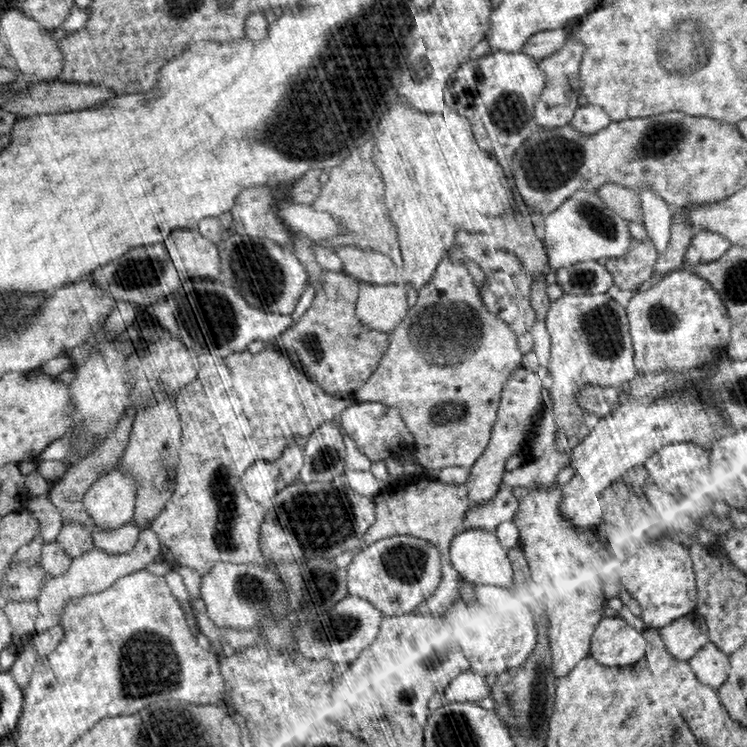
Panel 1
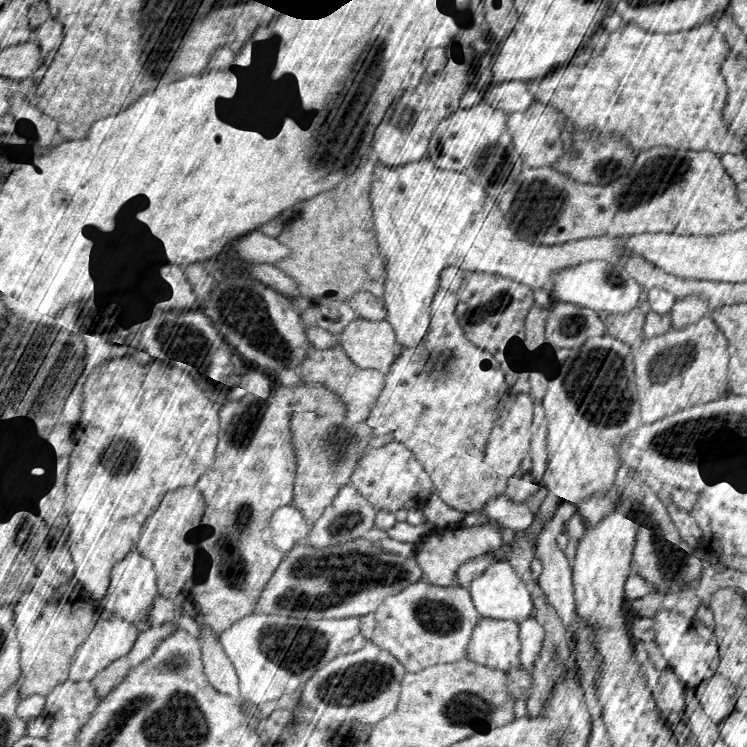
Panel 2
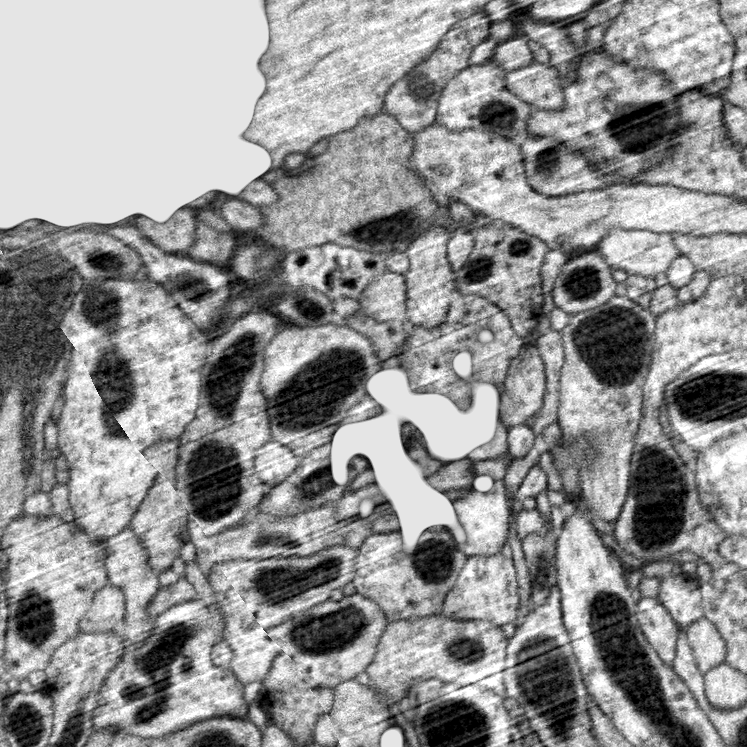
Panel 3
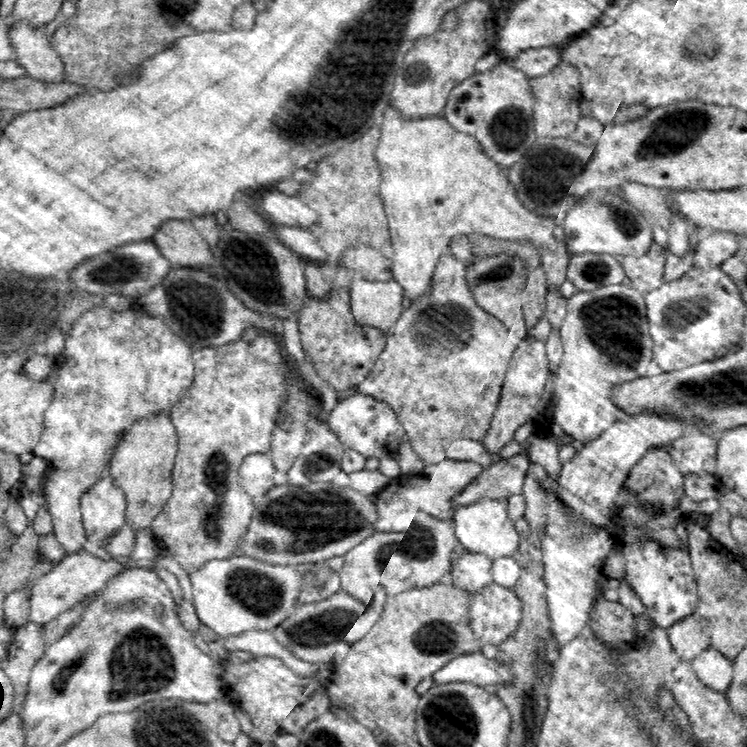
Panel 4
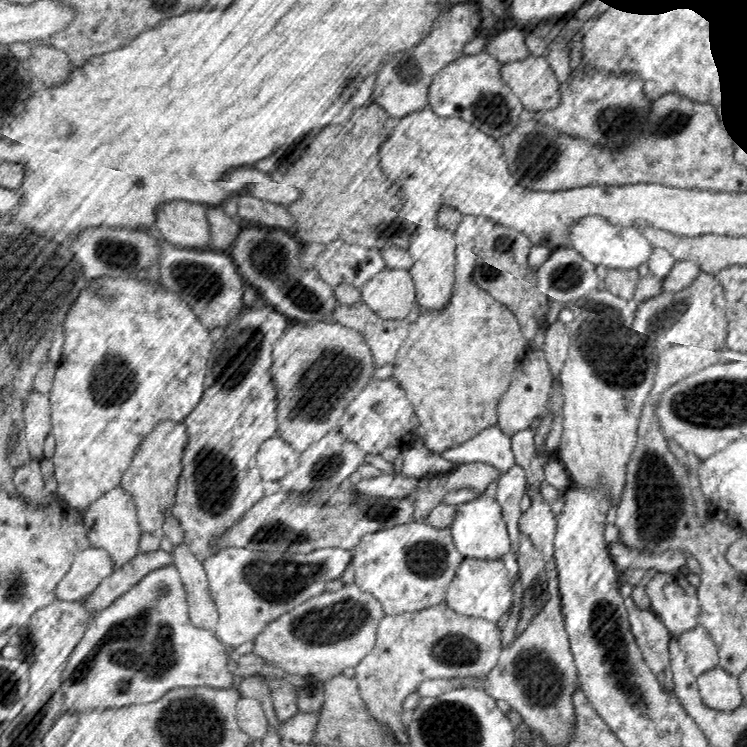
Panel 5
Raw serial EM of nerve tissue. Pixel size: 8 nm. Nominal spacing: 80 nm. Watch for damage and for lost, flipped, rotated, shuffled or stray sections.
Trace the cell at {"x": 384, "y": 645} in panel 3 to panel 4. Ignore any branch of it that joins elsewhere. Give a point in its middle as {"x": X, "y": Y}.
{"x": 421, "y": 632}

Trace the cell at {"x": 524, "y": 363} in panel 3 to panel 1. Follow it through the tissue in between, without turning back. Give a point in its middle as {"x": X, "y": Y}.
{"x": 521, "y": 402}

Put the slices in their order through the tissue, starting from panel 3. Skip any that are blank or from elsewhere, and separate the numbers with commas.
3, 5, 2, 4, 1

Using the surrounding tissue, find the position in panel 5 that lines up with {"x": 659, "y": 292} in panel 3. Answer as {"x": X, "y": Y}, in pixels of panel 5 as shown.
{"x": 639, "y": 289}

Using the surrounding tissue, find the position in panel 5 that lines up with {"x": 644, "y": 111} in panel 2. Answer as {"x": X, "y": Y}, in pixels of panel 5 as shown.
{"x": 651, "y": 66}

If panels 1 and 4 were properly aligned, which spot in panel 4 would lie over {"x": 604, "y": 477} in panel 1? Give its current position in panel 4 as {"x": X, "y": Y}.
{"x": 621, "y": 471}

